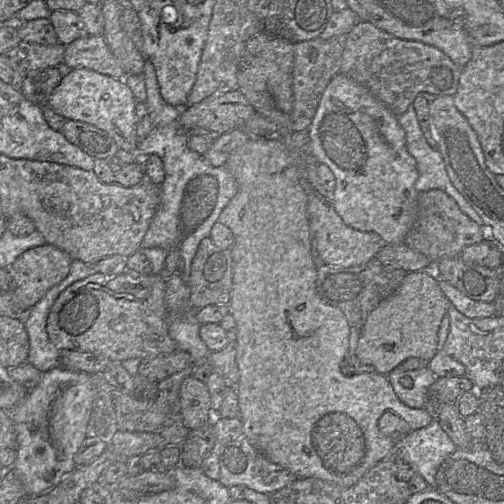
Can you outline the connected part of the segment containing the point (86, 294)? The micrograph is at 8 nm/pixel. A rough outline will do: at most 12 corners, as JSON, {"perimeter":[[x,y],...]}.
{"perimeter":[[94,273],[56,298],[56,349],[114,363],[178,349],[161,274]]}

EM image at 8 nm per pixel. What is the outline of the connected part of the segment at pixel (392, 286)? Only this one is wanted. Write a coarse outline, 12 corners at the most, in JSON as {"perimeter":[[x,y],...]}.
{"perimeter":[[376,258],[355,267],[317,268],[316,292],[350,329],[347,363],[368,315],[406,274]]}

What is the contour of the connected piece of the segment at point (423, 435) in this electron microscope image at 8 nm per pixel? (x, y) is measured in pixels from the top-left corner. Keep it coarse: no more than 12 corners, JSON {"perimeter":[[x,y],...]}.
{"perimeter":[[435,419],[396,444],[400,460],[436,487],[457,446]]}

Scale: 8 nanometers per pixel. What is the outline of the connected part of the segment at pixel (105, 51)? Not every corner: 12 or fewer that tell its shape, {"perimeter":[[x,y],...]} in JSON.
{"perimeter":[[103,35],[65,47],[63,63],[116,79],[125,71]]}

